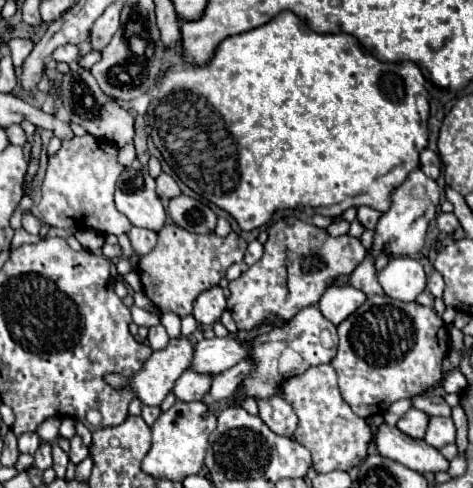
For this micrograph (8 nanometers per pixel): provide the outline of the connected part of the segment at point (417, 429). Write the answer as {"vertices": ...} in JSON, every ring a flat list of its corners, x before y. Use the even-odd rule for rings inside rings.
{"vertices":[[410,408,410,410,398,420,396,426,398,426,404,434,408,434,408,436,412,436,412,438,424,438,426,428,428,428,428,420,430,420,430,416,428,416,426,412,422,412,422,410,418,410,418,408]]}

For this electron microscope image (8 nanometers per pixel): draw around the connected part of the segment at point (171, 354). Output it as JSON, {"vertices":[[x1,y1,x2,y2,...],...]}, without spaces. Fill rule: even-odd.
{"vertices":[[180,336,180,338,170,340,164,350,152,352,150,360,144,364,144,370,140,370,140,374,132,376,132,378,120,378,116,374,110,374,108,376,108,384,116,386,116,388,120,388,124,384,130,384,132,390,136,392,136,396,142,400,142,404,146,404,146,406,160,406,160,402,166,398,166,394,176,384,176,378,180,378,180,374,192,366,192,358,194,358,194,344,192,344,192,340,186,338,186,336]]}

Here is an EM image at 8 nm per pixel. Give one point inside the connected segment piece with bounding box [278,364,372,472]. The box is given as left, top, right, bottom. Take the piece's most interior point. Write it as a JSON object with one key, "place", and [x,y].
{"place":[337,439]}

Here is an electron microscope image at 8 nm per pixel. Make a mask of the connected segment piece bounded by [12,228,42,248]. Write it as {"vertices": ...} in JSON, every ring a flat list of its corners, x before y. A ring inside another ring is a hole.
{"vertices":[[20,228,20,230,16,230,16,234,12,238,12,248,18,248,22,244,36,244,38,240,42,240,42,238,40,236,32,236,24,228]]}

